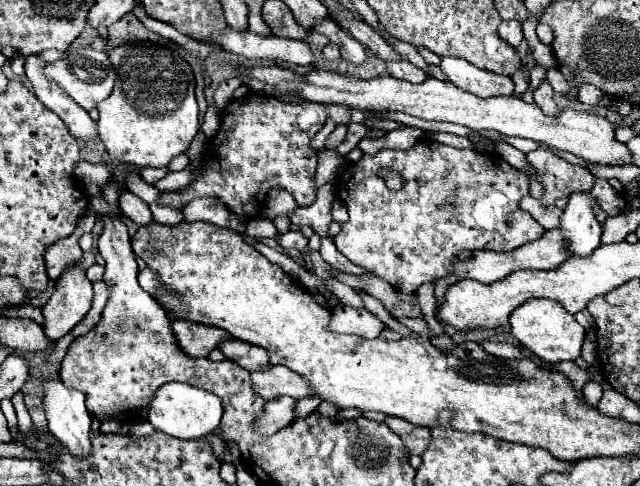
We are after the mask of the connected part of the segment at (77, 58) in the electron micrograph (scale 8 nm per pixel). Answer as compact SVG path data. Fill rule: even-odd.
M83 49L81 55L69 53L65 59L59 59L55 63L47 65L45 73L65 93L69 93L73 97L73 101L79 103L85 111L91 111L93 107L97 107L99 101L107 99L111 95L113 83L115 83L115 69L113 69L107 53L105 51L95 51L95 49Z

